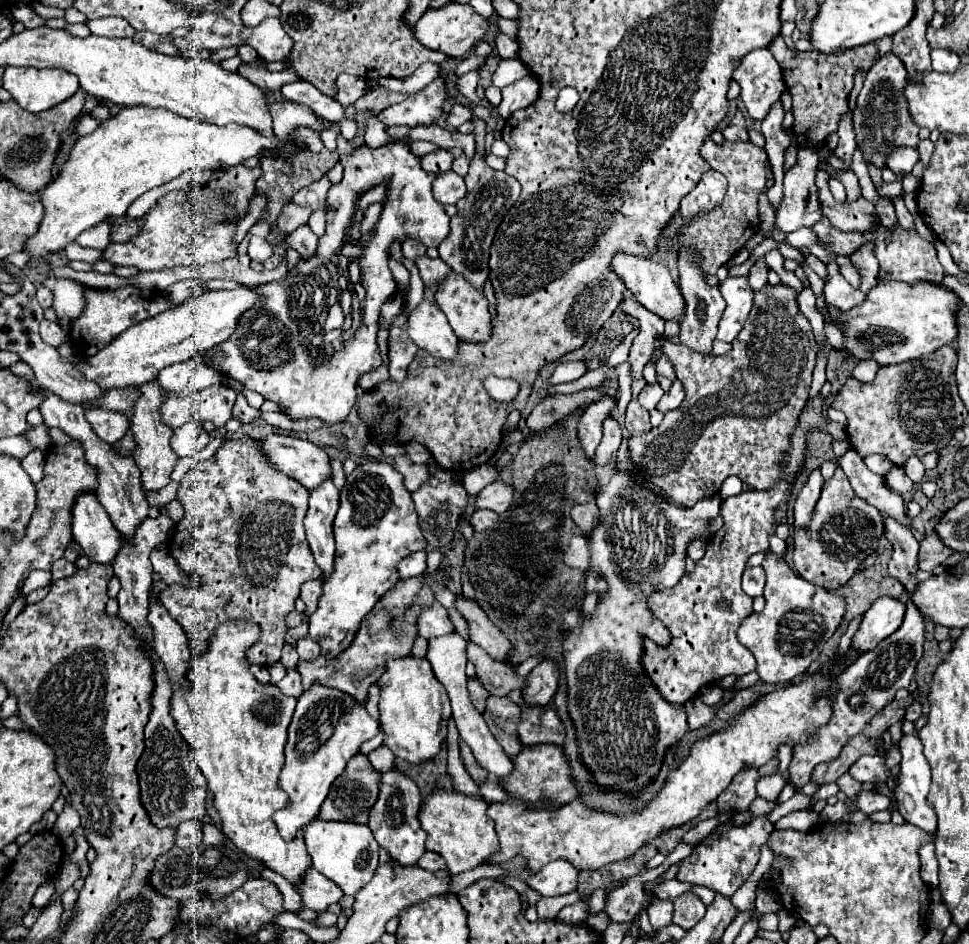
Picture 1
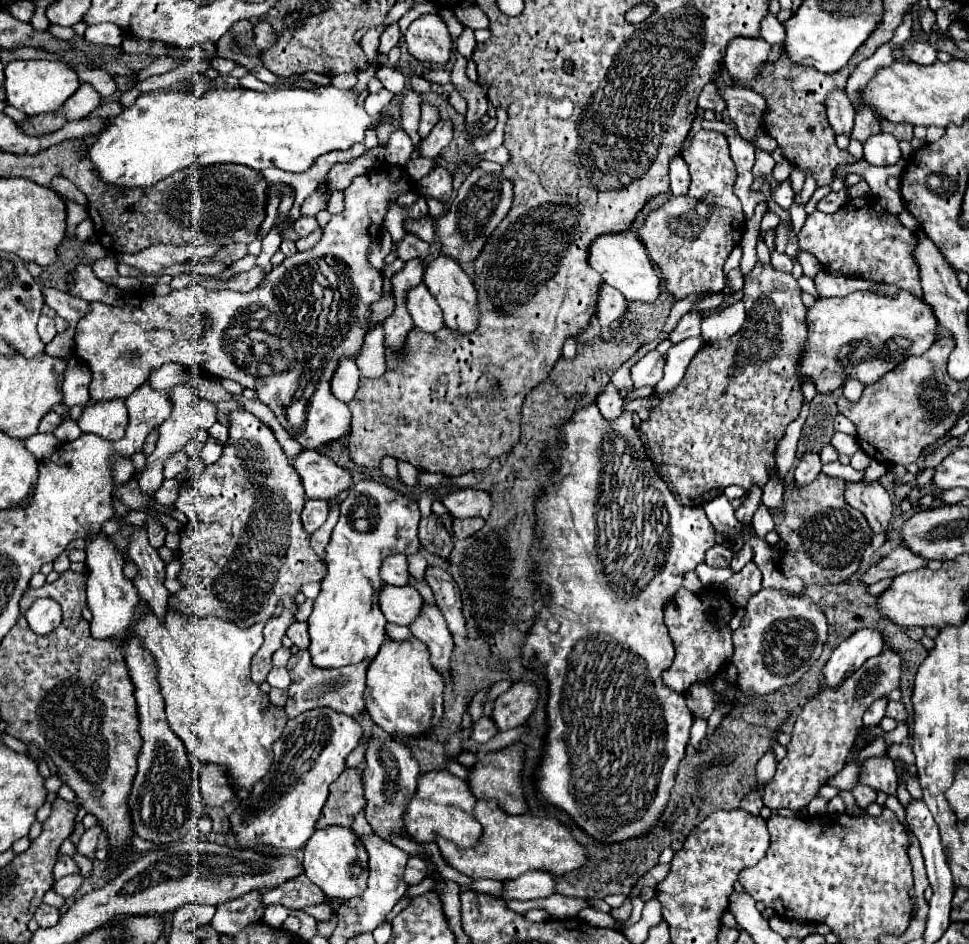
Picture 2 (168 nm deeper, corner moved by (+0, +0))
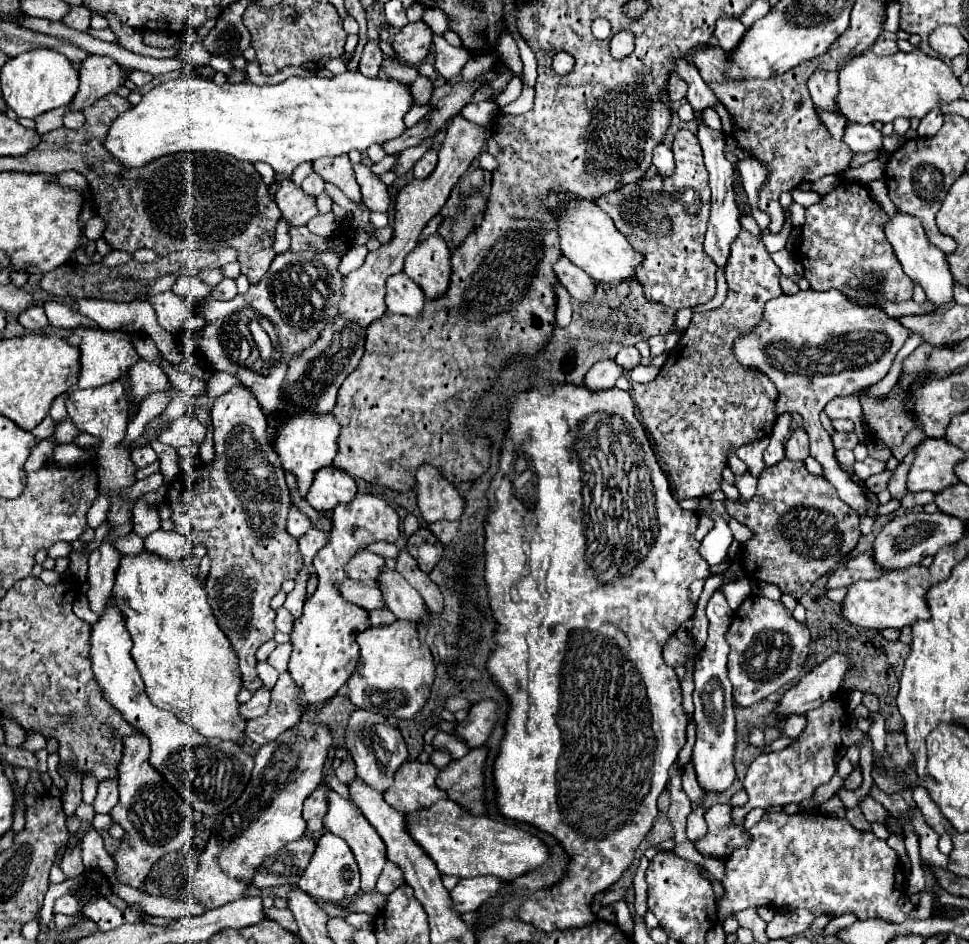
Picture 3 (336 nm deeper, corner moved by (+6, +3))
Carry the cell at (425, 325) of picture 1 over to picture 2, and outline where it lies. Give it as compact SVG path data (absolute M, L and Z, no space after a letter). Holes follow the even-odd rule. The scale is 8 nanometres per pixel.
M418 284L414 290L408 292L406 306L408 306L408 312L410 312L416 328L420 328L428 334L436 334L440 328L444 328L442 310L424 284Z

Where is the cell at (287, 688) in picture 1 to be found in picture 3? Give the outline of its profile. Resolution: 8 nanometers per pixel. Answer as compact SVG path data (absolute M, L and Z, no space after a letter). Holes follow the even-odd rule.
M264 687L258 689L248 703L240 705L240 709L238 709L240 717L242 717L242 719L252 719L252 717L264 715L264 711L268 709L268 699L270 699L270 691L264 689Z

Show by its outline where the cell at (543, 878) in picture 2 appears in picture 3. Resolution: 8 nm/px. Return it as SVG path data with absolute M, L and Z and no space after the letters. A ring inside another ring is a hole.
M480 877L460 879L458 885L450 891L452 909L454 909L456 913L476 911L476 909L478 909L482 903L486 903L502 885L504 885L504 881L500 881L500 879L480 879Z

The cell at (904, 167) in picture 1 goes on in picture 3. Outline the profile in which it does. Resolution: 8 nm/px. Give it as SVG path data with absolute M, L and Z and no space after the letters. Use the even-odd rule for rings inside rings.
M850 123L844 129L842 141L856 153L868 153L882 147L882 133L874 125L856 125Z

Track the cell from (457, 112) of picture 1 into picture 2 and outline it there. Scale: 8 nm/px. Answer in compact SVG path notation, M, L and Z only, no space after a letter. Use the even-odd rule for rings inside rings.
M440 120L432 132L424 138L424 142L420 144L420 154L428 156L428 158L436 158L442 148L446 148L454 138L454 128L452 128L452 120Z

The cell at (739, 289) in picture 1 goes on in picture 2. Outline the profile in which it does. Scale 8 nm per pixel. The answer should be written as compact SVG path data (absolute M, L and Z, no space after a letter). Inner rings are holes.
M734 302L726 310L718 312L716 316L706 318L702 322L702 338L706 342L718 342L718 340L728 340L732 338L744 324L746 312L744 312L744 302Z

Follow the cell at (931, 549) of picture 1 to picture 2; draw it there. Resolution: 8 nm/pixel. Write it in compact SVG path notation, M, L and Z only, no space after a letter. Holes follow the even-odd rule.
M898 546L882 562L870 566L868 572L862 576L862 582L874 584L874 582L884 580L884 578L894 578L894 576L900 576L900 574L910 572L910 570L926 568L928 562L930 562L928 558L922 558L922 556L914 554L908 546Z

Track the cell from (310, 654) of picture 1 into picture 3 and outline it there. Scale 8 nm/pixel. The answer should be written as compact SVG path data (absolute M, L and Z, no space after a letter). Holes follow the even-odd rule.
M280 607L280 609L276 611L274 623L276 623L276 629L280 629L280 631L284 631L284 633L290 633L290 631L292 631L292 625L294 625L294 617L290 615L290 611L288 611L286 607Z

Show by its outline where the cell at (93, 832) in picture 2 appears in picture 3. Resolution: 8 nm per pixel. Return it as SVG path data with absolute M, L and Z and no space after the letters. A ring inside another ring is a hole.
M104 779L98 785L98 795L94 797L94 811L96 813L108 813L118 803L118 783L116 779Z

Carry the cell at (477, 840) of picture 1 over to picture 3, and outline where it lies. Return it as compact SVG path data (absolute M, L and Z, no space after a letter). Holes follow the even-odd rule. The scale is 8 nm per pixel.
M406 761L394 773L394 783L386 789L384 801L396 811L408 813L428 807L438 799L446 799L446 793L434 785L438 773L440 771L432 763Z

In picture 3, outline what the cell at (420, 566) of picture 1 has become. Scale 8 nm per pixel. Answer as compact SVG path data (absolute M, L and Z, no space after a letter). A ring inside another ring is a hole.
M358 551L348 561L348 567L344 567L344 571L350 579L366 581L366 579L376 579L380 567L384 567L384 559L380 555L370 553L370 551Z

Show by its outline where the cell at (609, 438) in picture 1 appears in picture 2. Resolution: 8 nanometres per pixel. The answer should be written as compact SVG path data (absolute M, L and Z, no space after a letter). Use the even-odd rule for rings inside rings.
M608 384L606 388L604 388L604 392L600 394L600 398L598 398L598 408L600 408L600 412L602 412L602 416L606 418L606 420L610 420L610 422L614 422L614 420L618 420L620 418L620 414L622 414L622 396L620 396L620 392L612 386L612 384Z

